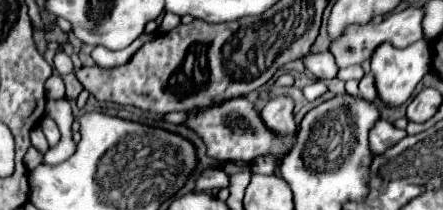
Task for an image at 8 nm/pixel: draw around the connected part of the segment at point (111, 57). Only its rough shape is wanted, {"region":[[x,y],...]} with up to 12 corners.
{"region":[[143,33],[119,52],[95,46],[91,52],[101,68],[123,66],[155,33]]}

